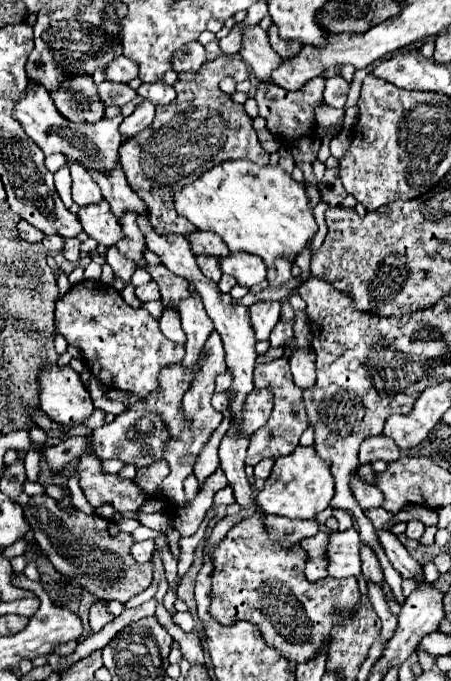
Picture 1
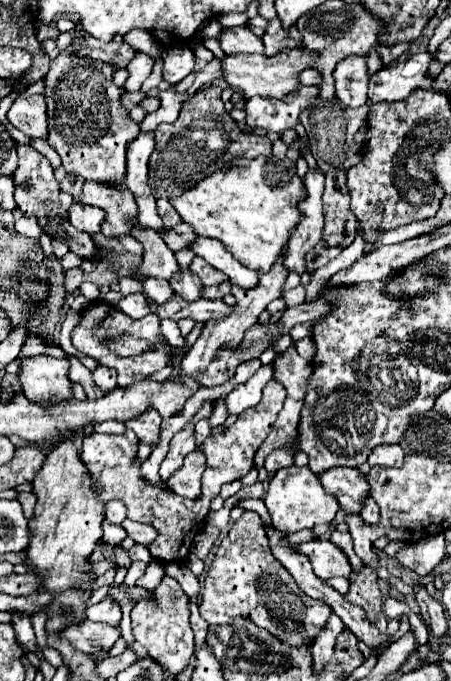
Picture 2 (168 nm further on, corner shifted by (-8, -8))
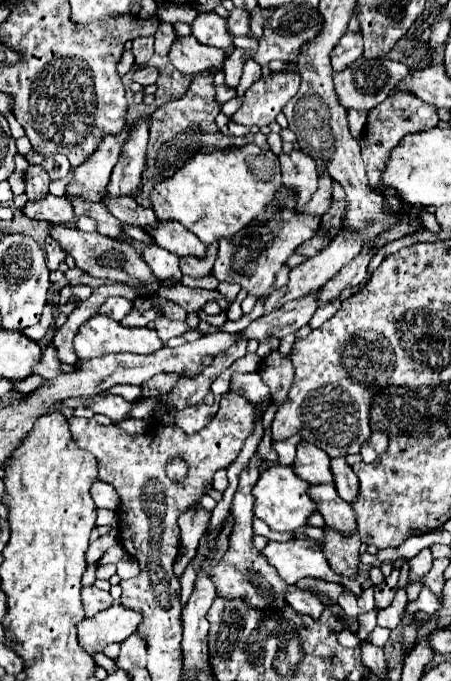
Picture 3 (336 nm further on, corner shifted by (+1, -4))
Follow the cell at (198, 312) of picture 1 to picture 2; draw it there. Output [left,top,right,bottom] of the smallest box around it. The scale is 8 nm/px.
[169,269,203,301]

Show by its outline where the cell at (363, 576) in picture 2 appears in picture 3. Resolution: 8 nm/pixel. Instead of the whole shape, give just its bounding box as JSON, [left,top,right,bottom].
[322,527,360,577]

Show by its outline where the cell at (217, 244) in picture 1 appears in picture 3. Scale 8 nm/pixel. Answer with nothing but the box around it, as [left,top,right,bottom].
[104,195,160,227]

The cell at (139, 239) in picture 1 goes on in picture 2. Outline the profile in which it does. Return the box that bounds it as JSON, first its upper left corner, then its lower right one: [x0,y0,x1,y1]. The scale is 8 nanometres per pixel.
[79,181,137,237]

